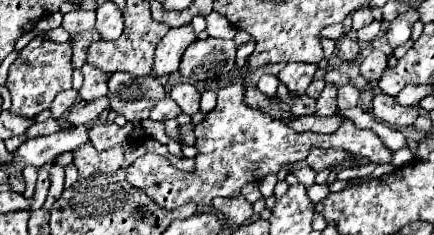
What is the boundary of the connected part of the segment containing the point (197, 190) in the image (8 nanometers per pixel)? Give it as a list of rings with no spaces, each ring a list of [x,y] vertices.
[[[231,82],[229,86],[223,86],[217,90],[217,104],[215,108],[203,118],[203,122],[195,124],[195,148],[199,148],[195,156],[195,170],[193,172],[183,172],[177,170],[175,166],[169,164],[167,158],[159,154],[145,154],[137,158],[129,168],[127,168],[127,180],[141,188],[149,198],[153,198],[157,204],[163,208],[177,208],[185,202],[195,202],[197,206],[207,206],[215,196],[225,196],[225,198],[237,198],[241,196],[241,188],[249,182],[259,182],[269,174],[277,174],[281,168],[291,168],[299,164],[301,160],[307,158],[307,152],[311,146],[319,148],[339,148],[357,156],[365,156],[373,162],[387,164],[391,162],[391,150],[381,142],[381,138],[371,132],[371,130],[359,130],[349,118],[335,114],[341,118],[341,126],[333,134],[317,134],[317,132],[293,132],[291,128],[283,126],[283,122],[271,118],[265,110],[253,108],[245,102],[245,86],[241,82]]]

